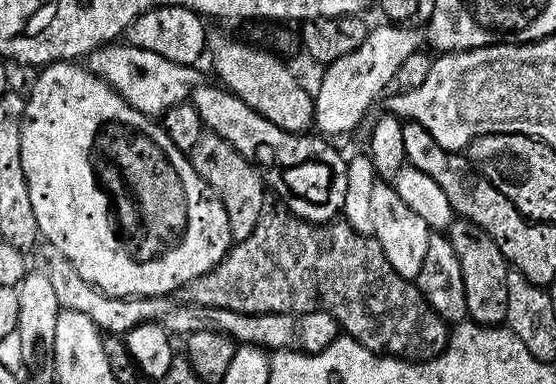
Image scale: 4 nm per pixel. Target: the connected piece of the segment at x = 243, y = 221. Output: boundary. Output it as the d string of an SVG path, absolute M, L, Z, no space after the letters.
M205 130L204 136L190 152L194 169L214 189L230 217L232 238L239 241L248 239L258 229L258 221L264 208L266 184L263 174L256 164L251 163L230 141L218 137L213 131Z

